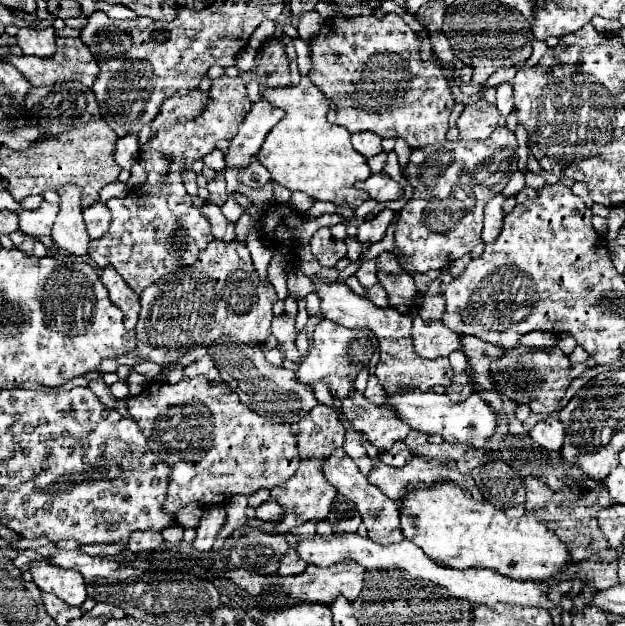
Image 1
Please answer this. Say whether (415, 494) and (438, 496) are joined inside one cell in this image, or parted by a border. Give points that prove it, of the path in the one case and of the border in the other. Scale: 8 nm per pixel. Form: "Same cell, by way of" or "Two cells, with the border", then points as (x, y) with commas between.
Same cell, by way of (426, 495)

